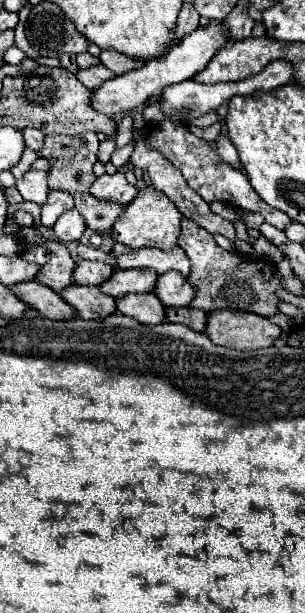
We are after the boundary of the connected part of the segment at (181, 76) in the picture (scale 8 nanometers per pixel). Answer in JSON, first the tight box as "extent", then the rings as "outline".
{"extent":[91,22,229,116],"outline":[[[209,22],[207,26],[199,26],[195,32],[187,34],[185,38],[181,38],[177,44],[171,46],[171,50],[167,52],[167,56],[157,58],[157,60],[149,60],[143,66],[115,76],[113,80],[105,82],[99,88],[91,90],[91,106],[107,116],[115,116],[119,112],[131,112],[137,106],[145,104],[147,98],[161,94],[161,90],[169,84],[177,84],[183,80],[191,80],[197,72],[201,72],[205,68],[205,64],[229,42],[227,36],[227,26],[223,22]]]}

